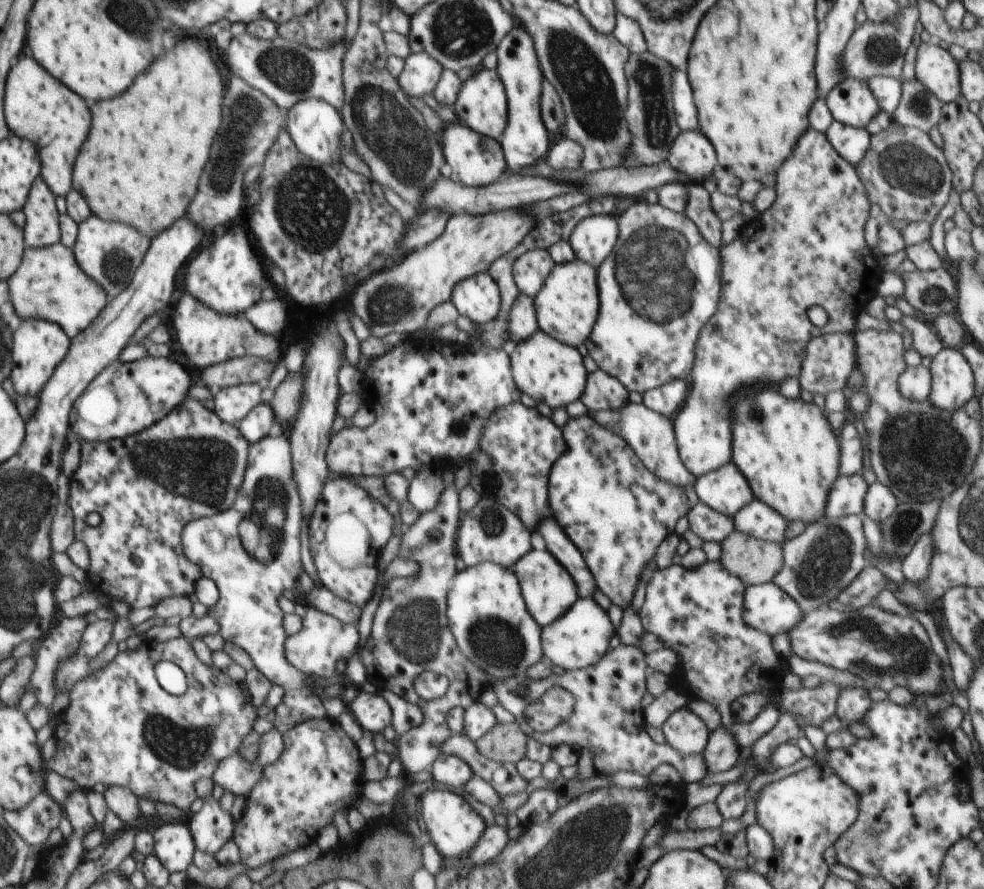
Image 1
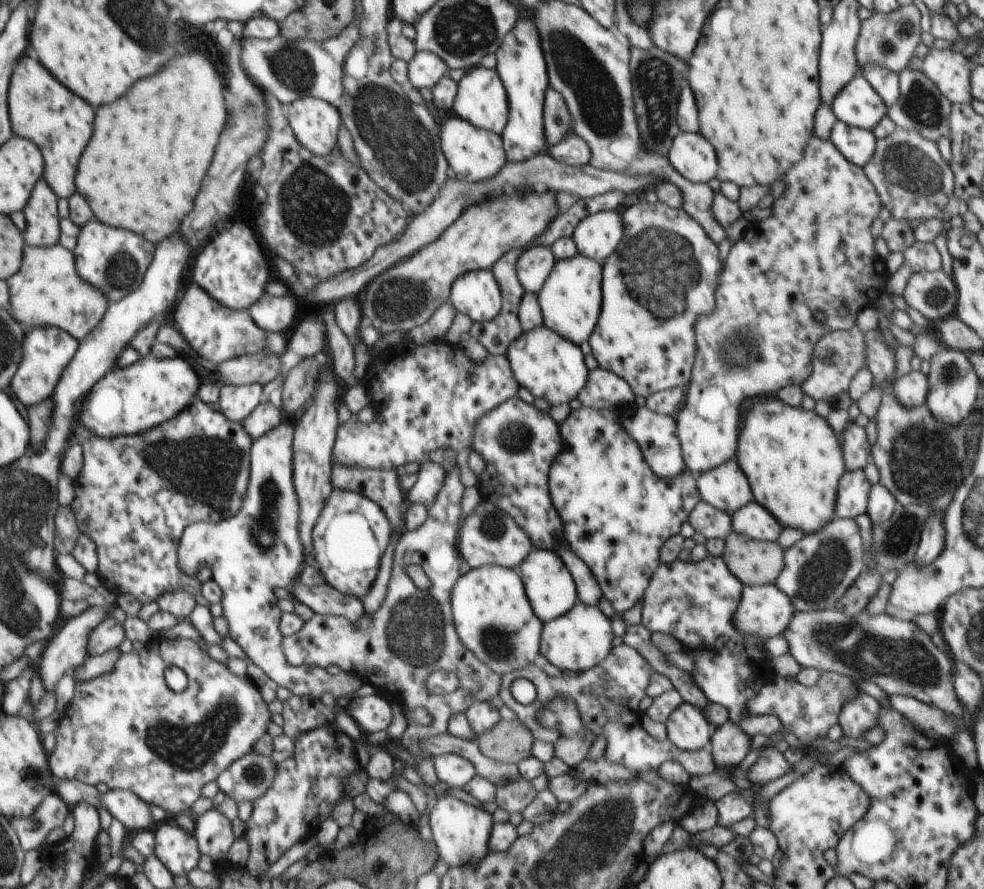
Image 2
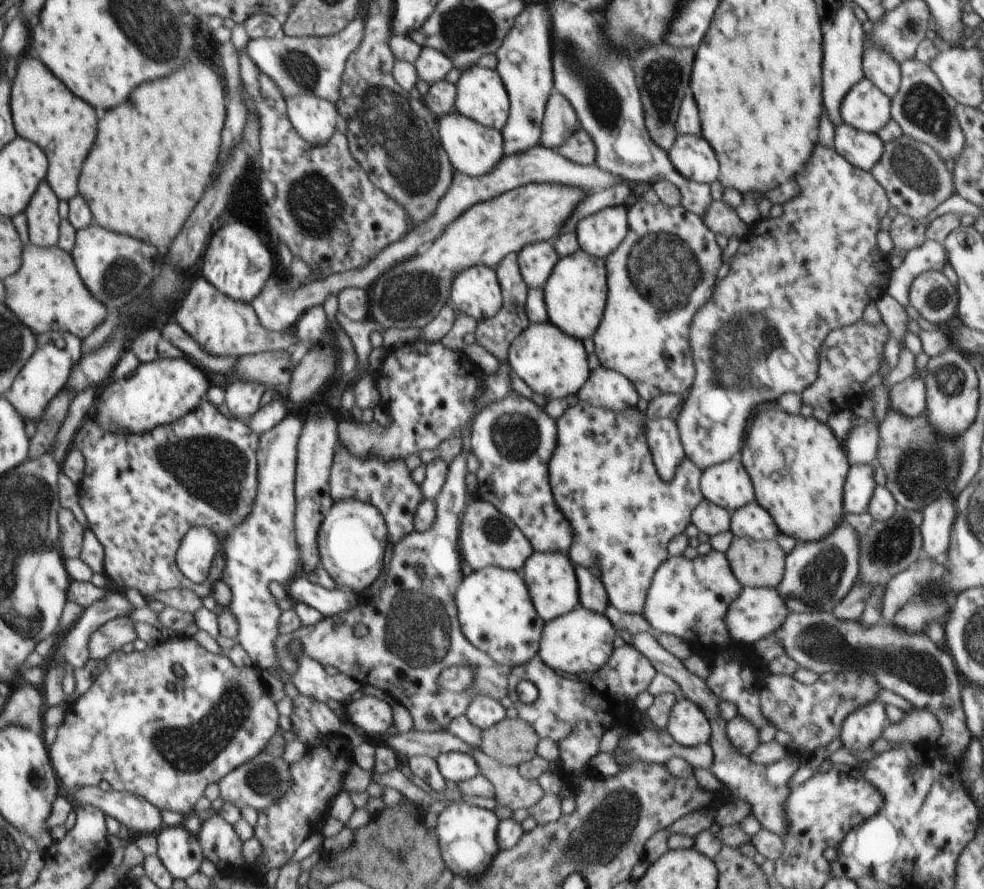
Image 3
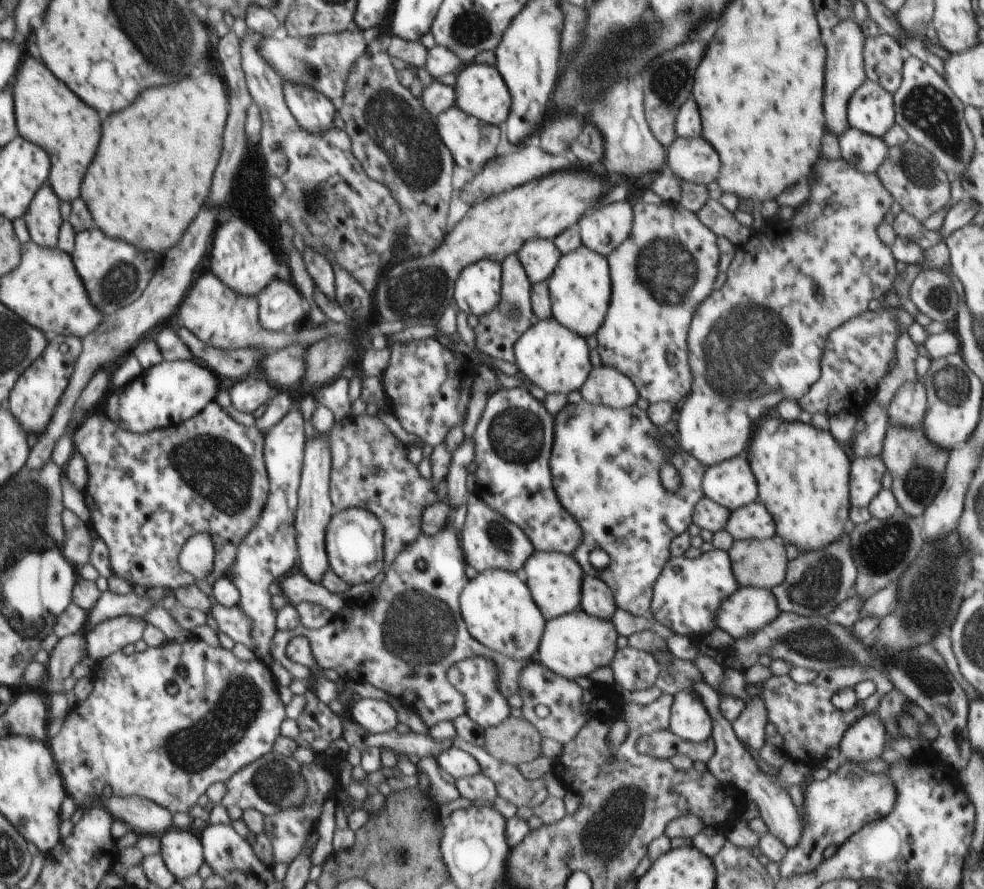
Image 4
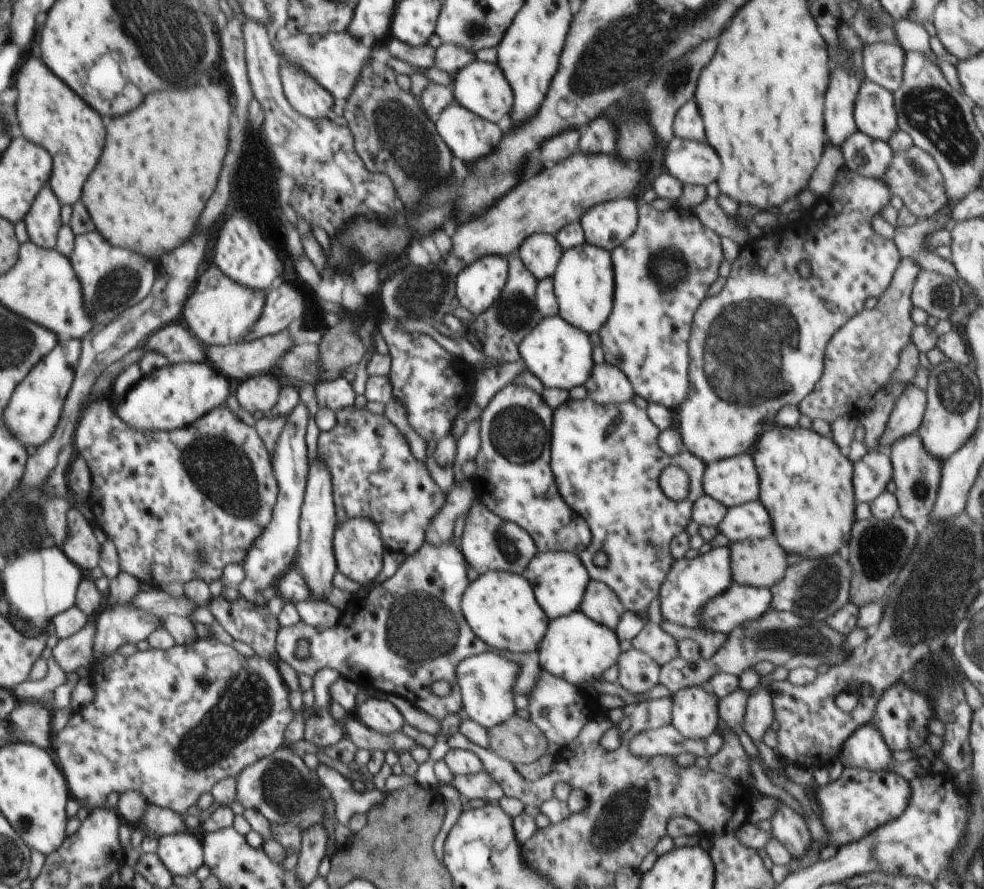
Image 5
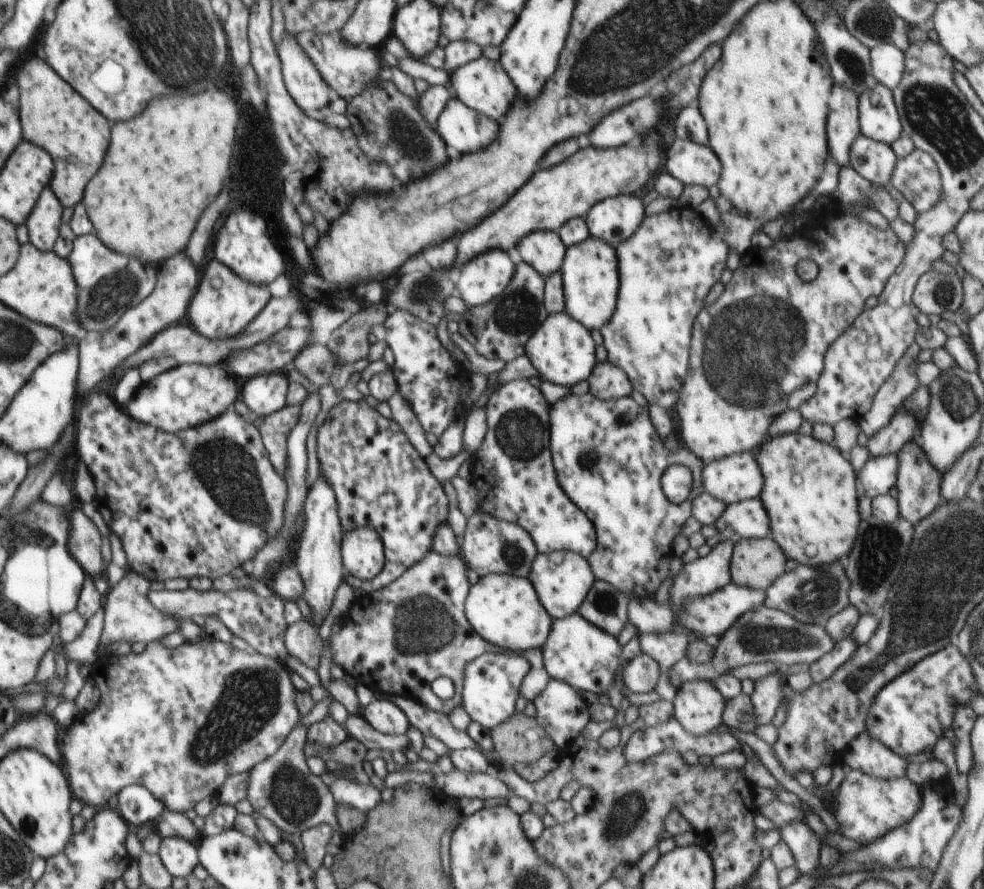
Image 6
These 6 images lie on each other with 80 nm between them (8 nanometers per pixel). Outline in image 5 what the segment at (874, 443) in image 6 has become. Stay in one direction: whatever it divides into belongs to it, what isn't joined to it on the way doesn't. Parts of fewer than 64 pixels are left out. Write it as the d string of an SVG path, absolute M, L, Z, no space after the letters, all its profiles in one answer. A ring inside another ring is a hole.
M910 383L894 402L886 426L885 435L880 440L879 450L888 451L890 446L920 429L927 406L927 395L919 386Z

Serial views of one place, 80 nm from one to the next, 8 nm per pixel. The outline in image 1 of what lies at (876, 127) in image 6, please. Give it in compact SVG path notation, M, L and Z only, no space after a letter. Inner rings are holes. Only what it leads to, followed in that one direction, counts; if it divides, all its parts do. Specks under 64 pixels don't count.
M845 78L834 86L825 102L834 121L857 128L864 128L881 110L868 84L858 78Z

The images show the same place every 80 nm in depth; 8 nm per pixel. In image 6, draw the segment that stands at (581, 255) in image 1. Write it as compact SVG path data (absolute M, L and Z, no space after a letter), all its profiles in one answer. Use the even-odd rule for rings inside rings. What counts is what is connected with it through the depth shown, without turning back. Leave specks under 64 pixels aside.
M620 195L597 202L584 219L592 237L605 240L616 248L642 224L646 216L644 208L642 199Z

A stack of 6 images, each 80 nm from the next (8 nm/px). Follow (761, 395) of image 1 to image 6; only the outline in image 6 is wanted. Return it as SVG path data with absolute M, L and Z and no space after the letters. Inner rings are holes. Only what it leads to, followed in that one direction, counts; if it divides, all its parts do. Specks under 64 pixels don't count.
M794 433L770 438L754 454L763 476L763 487L758 497L770 517L770 536L786 558L792 558L807 567L822 567L848 556L860 526L859 494L856 472L838 448L812 435Z

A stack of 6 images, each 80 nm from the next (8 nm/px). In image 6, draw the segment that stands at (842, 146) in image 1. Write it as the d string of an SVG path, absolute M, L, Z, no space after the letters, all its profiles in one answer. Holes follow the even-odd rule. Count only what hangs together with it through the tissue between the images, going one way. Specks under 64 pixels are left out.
M860 136L850 149L850 166L875 185L886 186L890 182L897 156L886 143Z

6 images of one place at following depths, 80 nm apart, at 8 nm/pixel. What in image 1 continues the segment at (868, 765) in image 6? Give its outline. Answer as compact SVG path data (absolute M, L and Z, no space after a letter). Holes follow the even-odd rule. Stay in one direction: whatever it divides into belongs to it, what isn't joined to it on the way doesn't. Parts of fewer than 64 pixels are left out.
M844 686L840 688L840 694L836 700L836 716L847 728L854 722L861 722L866 710L870 710L872 700L868 691L858 686Z

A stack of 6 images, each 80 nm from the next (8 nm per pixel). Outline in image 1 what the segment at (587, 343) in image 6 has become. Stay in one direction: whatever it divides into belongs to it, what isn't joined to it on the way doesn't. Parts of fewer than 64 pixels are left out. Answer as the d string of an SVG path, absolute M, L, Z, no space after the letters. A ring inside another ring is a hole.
M539 329L528 340L522 340L508 350L514 384L520 393L528 395L538 404L544 402L554 410L567 408L581 399L587 387L588 373L577 348L550 338Z

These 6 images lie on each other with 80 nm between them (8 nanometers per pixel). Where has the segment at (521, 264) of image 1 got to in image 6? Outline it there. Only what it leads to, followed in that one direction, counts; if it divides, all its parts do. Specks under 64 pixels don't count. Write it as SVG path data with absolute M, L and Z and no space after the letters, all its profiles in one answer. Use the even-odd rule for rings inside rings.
M551 230L531 232L516 245L522 260L544 278L561 270L567 248L560 235Z

